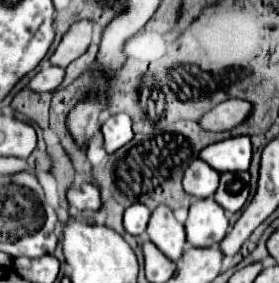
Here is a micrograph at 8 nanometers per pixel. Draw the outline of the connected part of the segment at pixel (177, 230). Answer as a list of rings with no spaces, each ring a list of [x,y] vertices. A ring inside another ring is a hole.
[[[158,205],[152,211],[148,229],[146,229],[150,241],[164,253],[168,259],[178,261],[184,245],[186,245],[186,235],[184,235],[184,225],[176,221],[172,209],[168,205]]]

